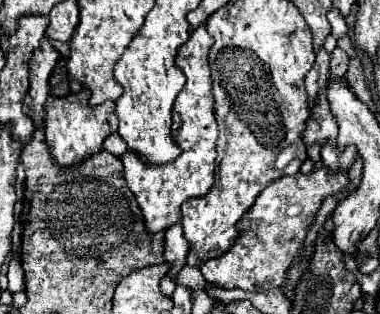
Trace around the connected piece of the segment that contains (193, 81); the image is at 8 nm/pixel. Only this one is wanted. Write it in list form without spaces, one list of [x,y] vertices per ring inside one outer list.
[[[198,26],[192,30],[188,42],[184,42],[178,50],[176,56],[176,66],[184,72],[186,84],[178,92],[174,108],[172,108],[172,138],[180,146],[182,154],[174,162],[160,164],[160,166],[150,166],[142,162],[142,158],[128,150],[122,156],[124,162],[124,178],[132,194],[136,196],[140,210],[144,214],[146,228],[150,232],[164,232],[164,258],[170,262],[170,272],[166,278],[160,282],[160,290],[166,296],[172,296],[176,288],[176,276],[186,264],[186,254],[188,254],[188,242],[182,236],[182,224],[180,220],[180,206],[188,198],[198,198],[204,196],[214,182],[214,160],[216,160],[216,136],[218,136],[218,126],[214,120],[214,98],[210,96],[210,70],[208,70],[208,50],[214,44],[210,40],[206,26]]]

